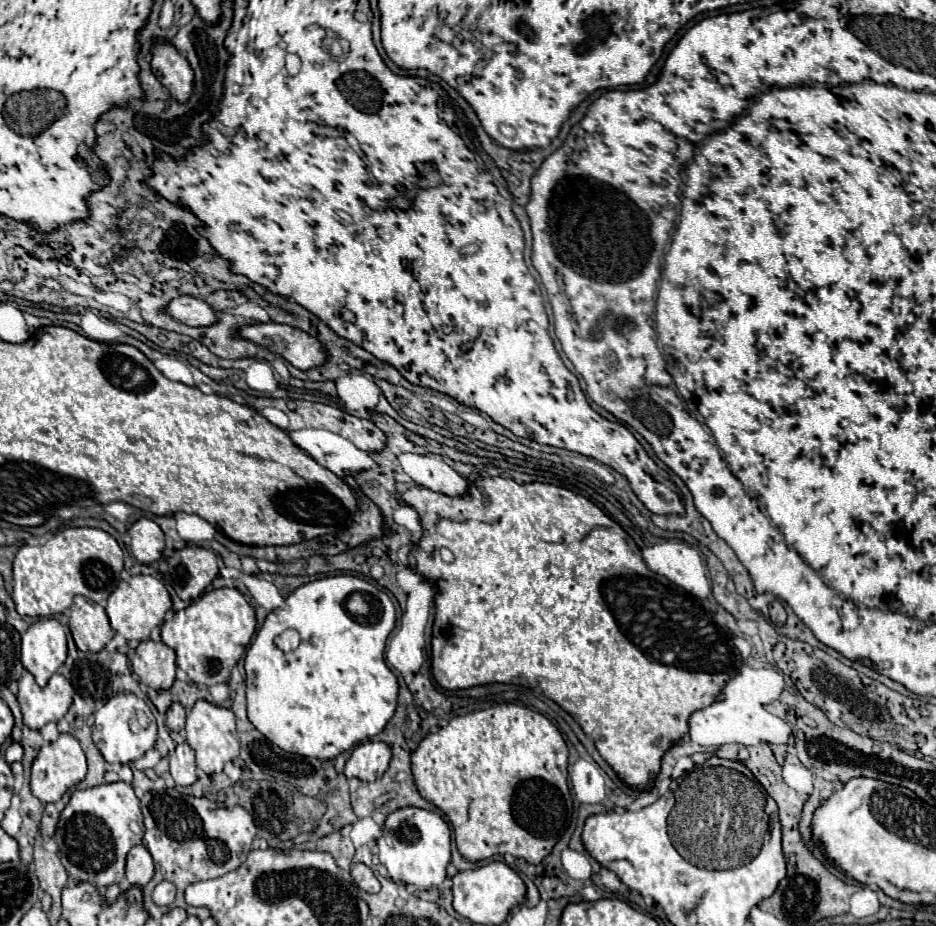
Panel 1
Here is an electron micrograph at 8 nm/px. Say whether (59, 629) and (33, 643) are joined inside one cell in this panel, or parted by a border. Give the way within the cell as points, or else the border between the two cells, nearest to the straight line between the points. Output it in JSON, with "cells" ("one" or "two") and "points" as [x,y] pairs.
{"cells":"one","points":[[43,633]]}

